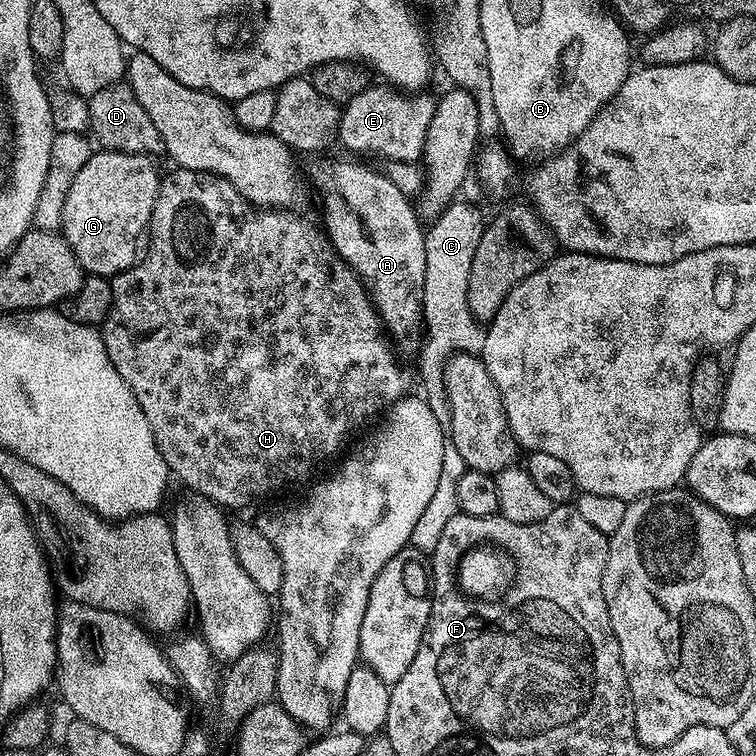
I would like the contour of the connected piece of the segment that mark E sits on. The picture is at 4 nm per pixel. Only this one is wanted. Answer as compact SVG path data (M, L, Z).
M367 86L362 90L362 94L358 94L358 98L343 105L339 143L344 143L352 152L377 156L378 159L388 160L387 162L392 164L419 161L424 155L424 139L430 126L430 115L416 116L416 104L412 98L405 98L387 87L384 88Z

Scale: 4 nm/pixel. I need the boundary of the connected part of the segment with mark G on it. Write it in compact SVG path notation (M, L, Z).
M96 150L78 170L74 186L66 194L60 227L85 273L111 278L137 263L136 243L149 227L162 179L156 163L142 154Z

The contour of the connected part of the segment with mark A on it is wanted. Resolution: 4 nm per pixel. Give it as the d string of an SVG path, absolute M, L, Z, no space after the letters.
M324 160L321 164L312 164L308 168L308 172L312 175L312 184L316 187L316 192L320 195L320 204L324 207L324 224L323 231L326 233L326 239L332 245L332 251L336 253L340 259L346 261L357 276L364 282L364 287L368 289L376 310L379 312L385 327L391 332L393 337L396 336L412 336L422 328L422 317L424 315L424 303L422 302L422 290L424 289L424 279L426 278L426 246L424 245L425 225L420 225L420 220L416 217L416 212L412 209L413 201L406 194L402 194L402 190L398 190L394 186L394 182L383 171L375 172L372 168L367 168L364 164L355 164L352 160Z

